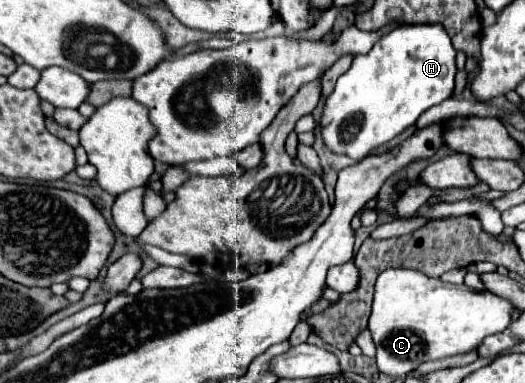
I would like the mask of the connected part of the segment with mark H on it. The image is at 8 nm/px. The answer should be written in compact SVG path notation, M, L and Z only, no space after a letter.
M402 24L400 28L384 36L380 42L376 42L368 54L354 56L350 70L338 78L334 92L324 100L324 114L320 120L324 144L332 152L346 154L352 160L360 162L364 156L370 154L370 150L390 142L406 128L414 126L422 112L450 98L454 92L454 76L456 76L456 50L444 26Z

